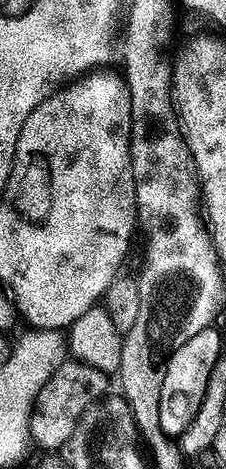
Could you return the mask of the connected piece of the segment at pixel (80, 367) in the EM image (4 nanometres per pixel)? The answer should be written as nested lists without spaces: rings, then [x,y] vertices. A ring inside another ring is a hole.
[[[78,360],[62,362],[37,392],[29,420],[30,441],[34,445],[36,442],[43,452],[62,451],[67,445],[76,420],[83,414],[86,406],[91,406],[108,393],[107,380],[109,378],[106,373],[88,363]]]

